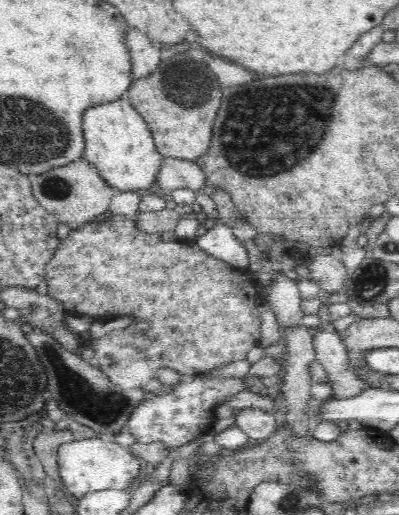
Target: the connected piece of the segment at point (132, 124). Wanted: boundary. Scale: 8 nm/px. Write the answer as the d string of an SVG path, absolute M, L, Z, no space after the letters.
M126 96L87 109L82 126L85 149L81 159L91 163L112 188L125 192L151 186L165 158L156 150L147 122Z

